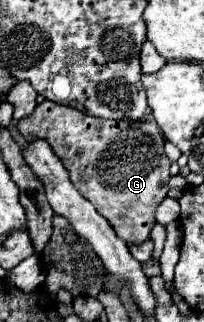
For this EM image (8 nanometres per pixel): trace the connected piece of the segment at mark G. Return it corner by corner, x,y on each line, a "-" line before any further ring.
43,100
37,104
31,116
19,120
17,130
27,140
45,140
57,152
61,162
65,164
73,186
95,206
95,210
109,220
115,234
125,242
145,242
153,224
155,224
155,208
167,196
167,182
169,182
169,160
165,156
163,144
165,138
161,128
155,122
143,120
99,120
77,108
55,104

